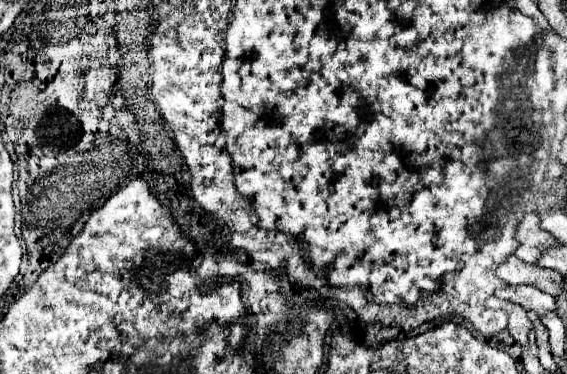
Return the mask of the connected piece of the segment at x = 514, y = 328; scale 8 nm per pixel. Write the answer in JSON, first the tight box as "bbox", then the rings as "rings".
{"bbox":[485,297,531,345],"rings":[[[489,297],[485,301],[485,305],[489,309],[503,309],[509,313],[509,333],[513,335],[513,339],[519,343],[519,345],[527,345],[527,333],[531,331],[531,321],[527,319],[527,311],[523,307],[519,307],[517,303],[511,303],[511,301],[503,301],[503,299],[497,299],[497,297]]]}

